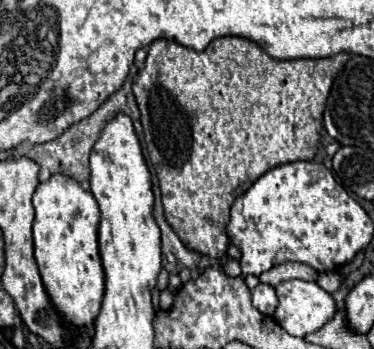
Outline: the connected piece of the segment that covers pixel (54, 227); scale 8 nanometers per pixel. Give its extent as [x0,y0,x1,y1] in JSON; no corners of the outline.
[32,174,104,332]

